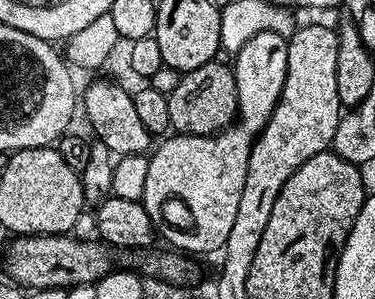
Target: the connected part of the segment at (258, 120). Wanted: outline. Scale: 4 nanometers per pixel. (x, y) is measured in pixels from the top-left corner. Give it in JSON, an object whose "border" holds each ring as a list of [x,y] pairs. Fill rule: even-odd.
{"border":[[[272,31],[257,32],[256,36],[252,36],[252,38],[250,40],[248,40],[248,42],[246,44],[244,44],[244,46],[242,48],[240,48],[237,53],[235,53],[233,55],[232,60],[234,60],[234,62],[232,61],[232,69],[234,71],[234,79],[236,80],[236,92],[238,93],[238,116],[237,116],[236,121],[233,124],[227,126],[225,130],[218,131],[217,134],[180,134],[180,133],[175,133],[173,135],[174,138],[167,137],[165,140],[162,140],[162,141],[167,140],[167,142],[162,142],[159,144],[159,146],[157,143],[157,145],[155,145],[153,147],[152,153],[149,155],[148,176],[145,177],[144,192],[143,192],[143,196],[141,198],[141,204],[142,204],[143,208],[148,212],[148,216],[150,217],[150,219],[152,221],[154,221],[155,231],[157,231],[157,233],[159,235],[161,235],[161,237],[163,234],[163,236],[166,237],[168,241],[170,241],[167,243],[169,243],[169,245],[171,247],[173,247],[173,249],[175,249],[179,252],[185,252],[187,255],[190,255],[190,256],[199,256],[198,254],[210,254],[213,252],[213,250],[215,250],[215,252],[221,251],[223,249],[223,247],[225,247],[226,241],[228,240],[228,232],[232,232],[232,224],[230,222],[232,220],[236,220],[236,208],[240,204],[240,192],[244,192],[244,176],[248,172],[248,156],[252,152],[252,148],[254,147],[255,140],[258,139],[259,132],[262,129],[264,129],[264,127],[266,127],[266,125],[268,124],[268,120],[272,116],[272,112],[274,111],[274,109],[276,108],[276,104],[280,100],[280,92],[284,88],[284,76],[286,75],[286,69],[288,68],[288,39],[286,39],[282,35],[277,35],[276,32],[272,32]]]}

